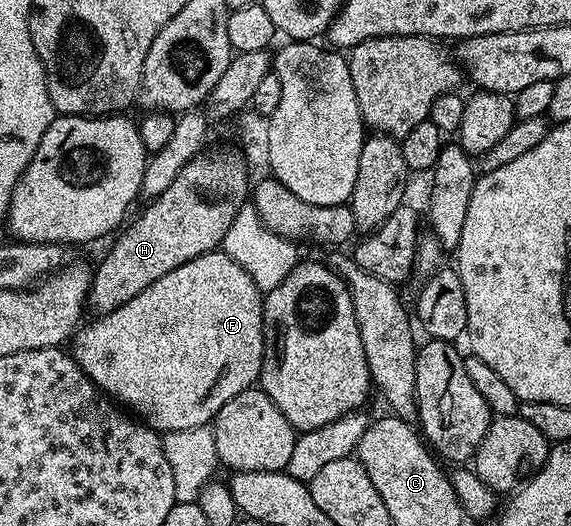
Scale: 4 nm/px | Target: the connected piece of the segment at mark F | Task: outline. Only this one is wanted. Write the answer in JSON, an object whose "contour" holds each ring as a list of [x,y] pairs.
{"contour":[[[222,251],[197,255],[197,259],[189,259],[189,263],[181,263],[181,267],[177,267],[177,271],[169,271],[169,275],[161,275],[161,279],[157,279],[157,283],[149,283],[149,287],[145,287],[145,291],[141,291],[141,295],[133,295],[133,299],[129,299],[129,303],[117,307],[117,311],[96,316],[94,318],[96,321],[89,322],[90,320],[88,320],[74,334],[73,356],[75,362],[83,368],[85,375],[94,385],[99,386],[108,397],[114,399],[120,406],[126,407],[143,424],[151,426],[160,434],[210,426],[214,422],[215,416],[221,411],[221,407],[225,407],[225,403],[229,403],[229,399],[241,395],[241,391],[252,388],[259,380],[265,351],[263,299],[264,294],[259,292],[257,283],[253,283],[253,279],[249,279],[249,275],[245,275],[245,267],[233,263],[233,259],[229,259],[229,255],[225,255]]]}

